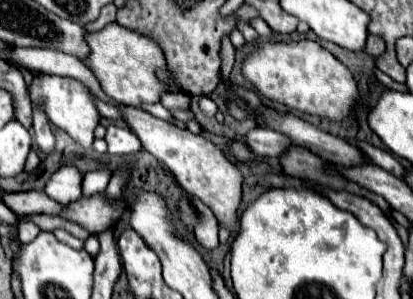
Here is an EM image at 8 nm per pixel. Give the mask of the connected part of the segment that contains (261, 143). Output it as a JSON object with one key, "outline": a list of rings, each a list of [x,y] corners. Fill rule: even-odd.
{"outline":[[[257,127],[253,131],[247,133],[247,145],[257,153],[257,155],[265,155],[265,157],[281,157],[285,155],[293,145],[293,141],[273,129],[267,127]]]}

